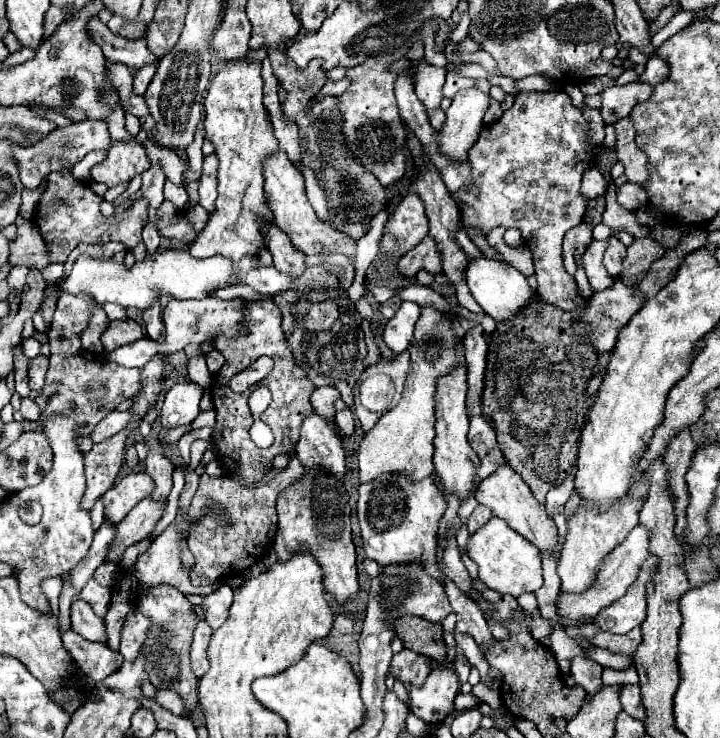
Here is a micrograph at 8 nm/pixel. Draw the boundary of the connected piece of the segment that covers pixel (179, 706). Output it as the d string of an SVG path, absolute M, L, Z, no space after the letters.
M158 692L156 696L154 696L154 700L160 704L160 706L164 706L166 710L170 710L172 714L184 714L184 702L182 702L182 698L176 694L176 692Z

